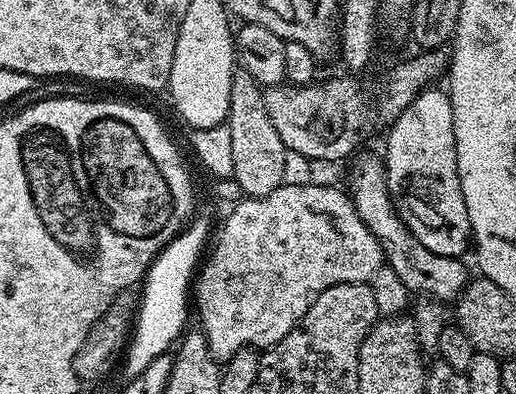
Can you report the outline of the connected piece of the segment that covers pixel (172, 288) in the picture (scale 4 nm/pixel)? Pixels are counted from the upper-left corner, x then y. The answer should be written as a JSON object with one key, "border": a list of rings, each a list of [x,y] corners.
{"border":[[[209,198],[201,201],[198,199],[194,203],[193,215],[188,224],[162,249],[144,275],[140,305],[131,341],[125,352],[124,364],[127,358],[125,366],[130,377],[143,372],[157,356],[168,353],[186,329],[187,302],[189,306],[191,287],[202,259],[205,240],[211,232],[215,212],[213,205],[214,201]]]}

